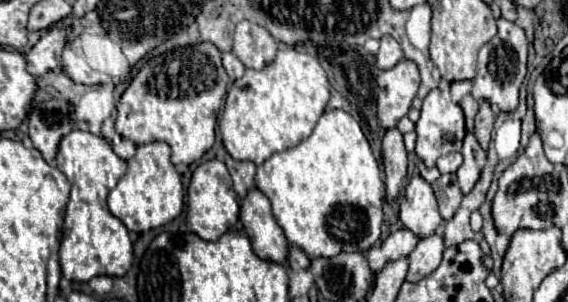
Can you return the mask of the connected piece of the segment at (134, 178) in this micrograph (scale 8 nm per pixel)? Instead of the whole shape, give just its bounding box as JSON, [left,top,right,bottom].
[108,143,184,233]

